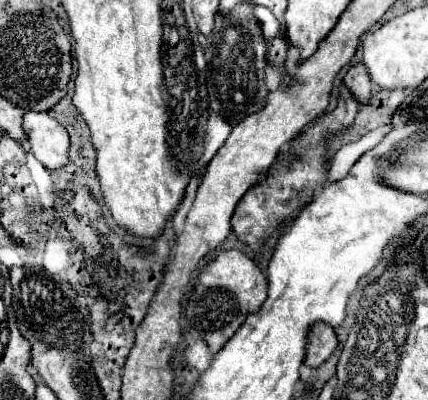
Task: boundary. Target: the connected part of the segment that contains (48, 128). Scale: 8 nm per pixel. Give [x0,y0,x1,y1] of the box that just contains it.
[23,112,69,170]

